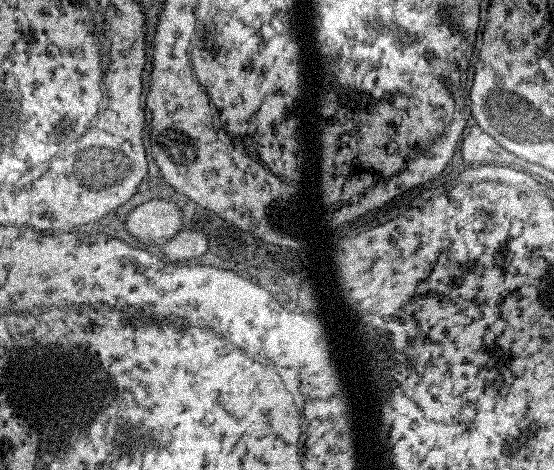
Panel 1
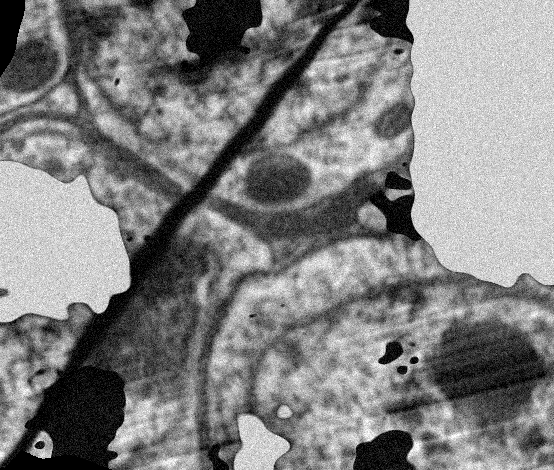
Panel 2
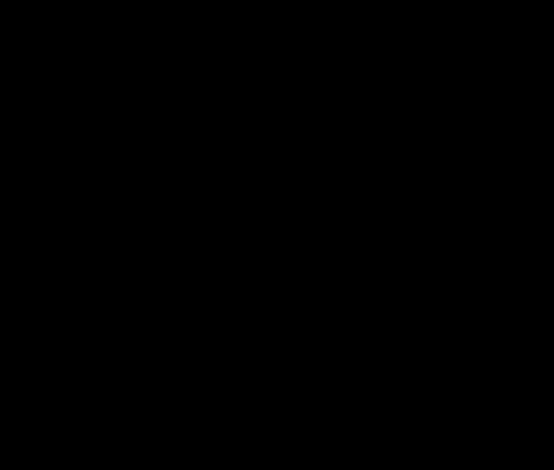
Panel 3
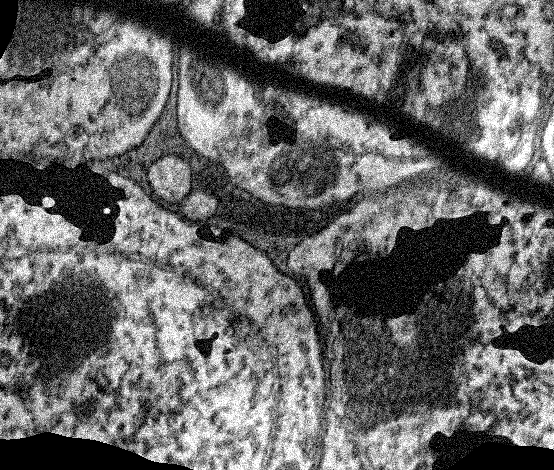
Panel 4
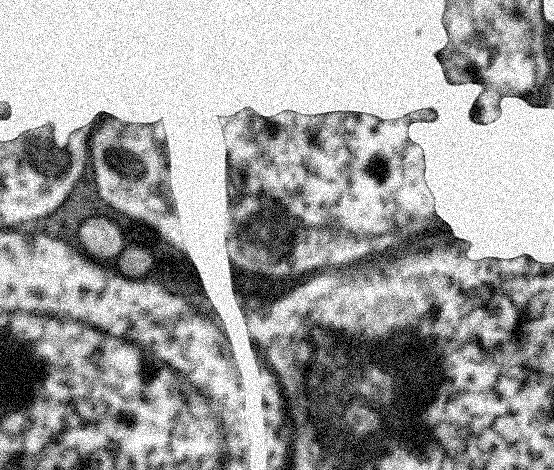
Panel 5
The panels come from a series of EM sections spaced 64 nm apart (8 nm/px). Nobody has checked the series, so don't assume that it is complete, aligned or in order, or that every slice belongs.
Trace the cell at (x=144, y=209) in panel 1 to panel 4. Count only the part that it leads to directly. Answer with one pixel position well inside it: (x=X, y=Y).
(x=169, y=180)

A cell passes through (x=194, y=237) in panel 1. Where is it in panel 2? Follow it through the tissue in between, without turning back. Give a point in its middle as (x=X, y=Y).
(x=372, y=217)

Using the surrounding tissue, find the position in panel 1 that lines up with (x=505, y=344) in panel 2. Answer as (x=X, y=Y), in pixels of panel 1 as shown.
(x=33, y=362)

